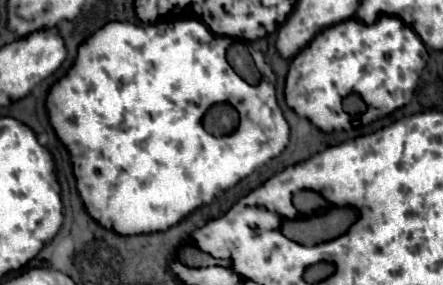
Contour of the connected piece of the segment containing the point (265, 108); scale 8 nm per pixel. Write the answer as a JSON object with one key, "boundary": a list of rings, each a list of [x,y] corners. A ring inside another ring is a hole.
{"boundary":[[[174,19],[174,21],[160,21],[156,25],[132,25],[126,21],[112,21],[108,25],[104,25],[102,29],[98,29],[94,35],[90,35],[80,47],[78,47],[78,57],[72,65],[72,69],[52,85],[52,89],[48,91],[46,97],[46,111],[48,111],[48,121],[56,133],[56,137],[62,141],[62,145],[70,151],[70,159],[72,159],[72,171],[76,177],[76,187],[78,193],[84,201],[84,207],[88,211],[88,215],[98,221],[102,227],[118,233],[118,235],[140,235],[140,233],[154,233],[154,231],[166,231],[168,227],[176,225],[180,219],[184,219],[188,213],[192,213],[194,209],[212,203],[216,195],[220,195],[222,191],[230,189],[232,185],[236,185],[240,179],[248,177],[256,167],[268,163],[270,159],[278,157],[284,147],[288,145],[288,123],[276,103],[276,93],[274,93],[274,73],[271,67],[265,62],[264,55],[257,50],[251,51],[255,65],[260,71],[260,81],[256,85],[246,83],[226,61],[226,51],[230,47],[230,39],[228,37],[220,37],[220,35],[212,35],[212,31],[208,31],[208,27],[204,27],[204,23],[196,21],[196,19]],[[224,101],[236,101],[236,111],[240,113],[240,123],[236,127],[236,131],[232,131],[230,135],[224,137],[214,137],[214,135],[206,135],[204,127],[202,127],[202,115],[206,113],[206,109],[212,103],[224,103]]]}

